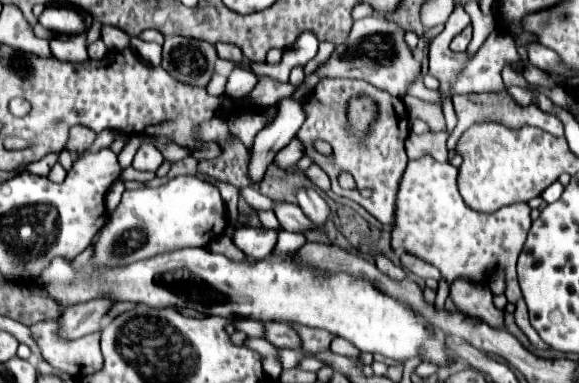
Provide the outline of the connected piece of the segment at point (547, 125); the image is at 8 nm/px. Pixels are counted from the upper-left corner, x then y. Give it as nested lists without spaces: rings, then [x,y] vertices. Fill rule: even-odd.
[[[503,92],[499,94],[463,94],[463,96],[455,96],[453,98],[453,106],[455,106],[455,114],[457,114],[457,126],[455,130],[449,134],[447,138],[447,148],[453,150],[455,142],[459,140],[459,136],[471,126],[471,124],[479,124],[479,120],[503,120],[503,124],[507,124],[509,128],[519,128],[519,124],[529,124],[529,126],[537,126],[557,138],[563,136],[563,124],[557,116],[545,114],[541,112],[535,104],[527,106],[527,108],[519,108],[511,96],[503,96]]]

